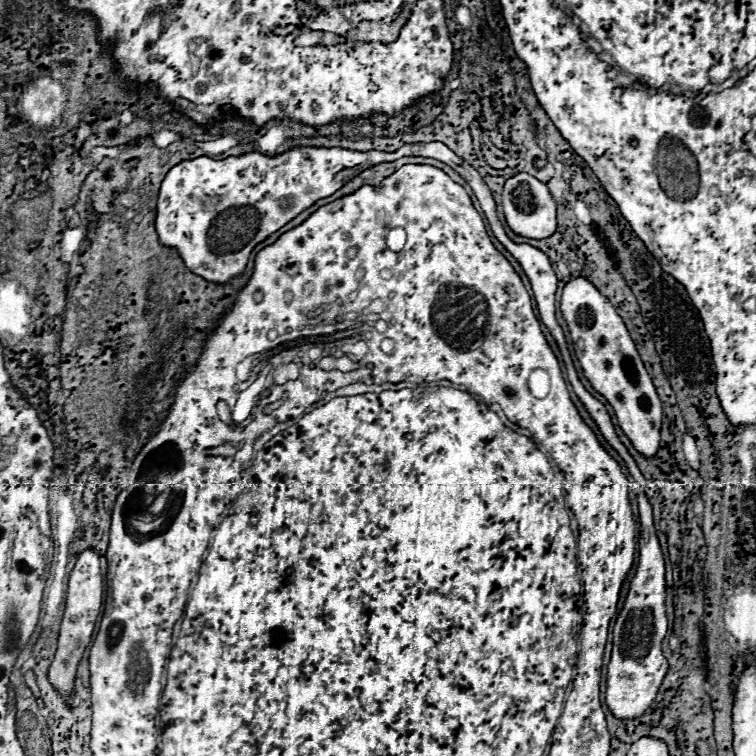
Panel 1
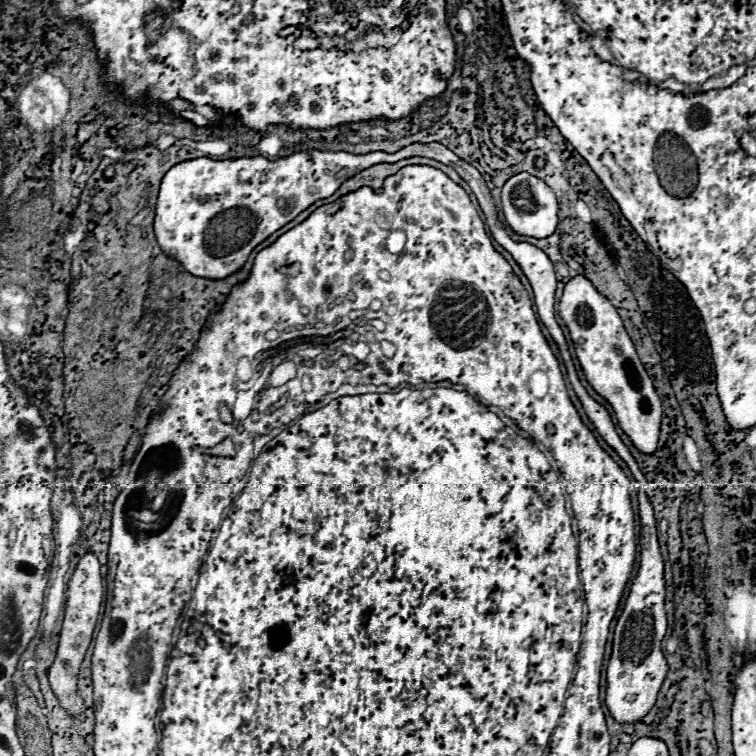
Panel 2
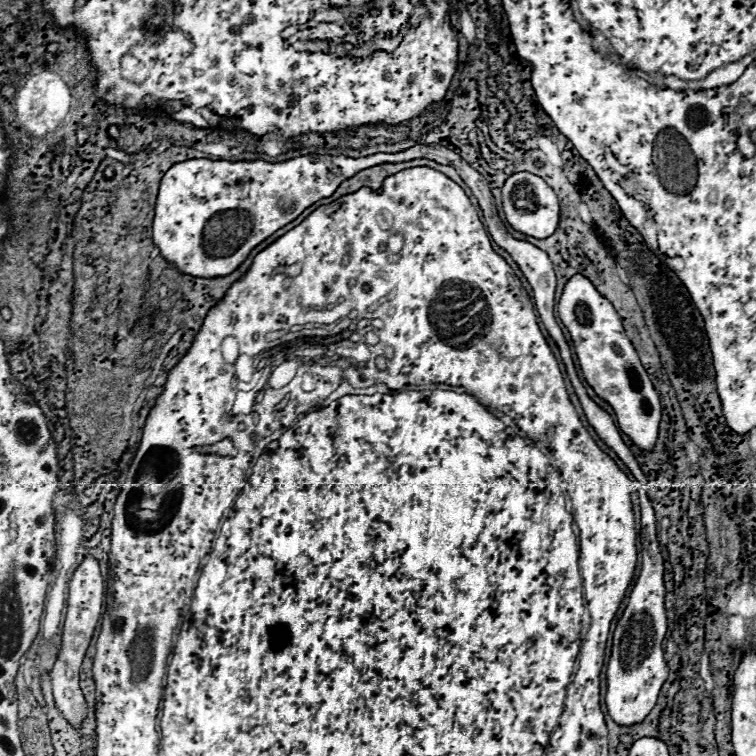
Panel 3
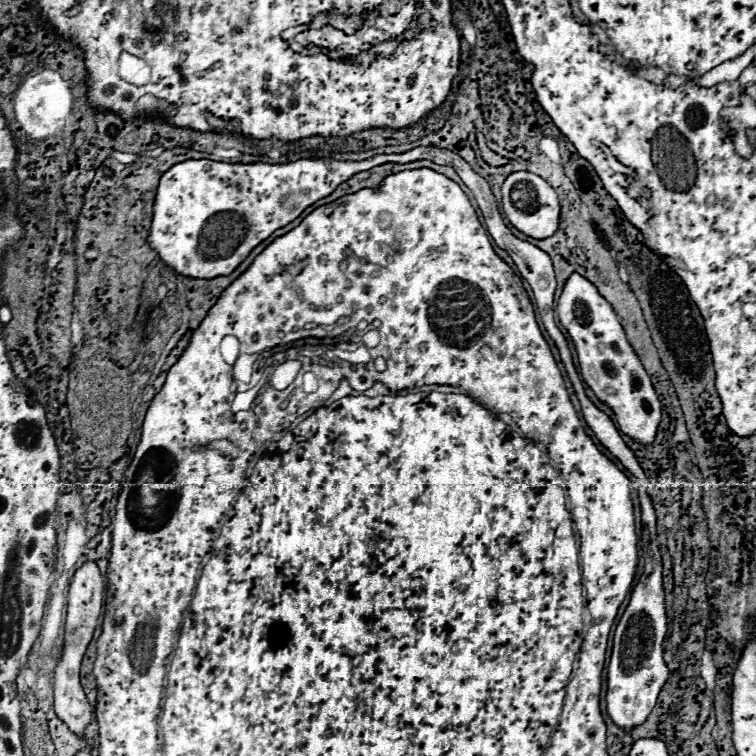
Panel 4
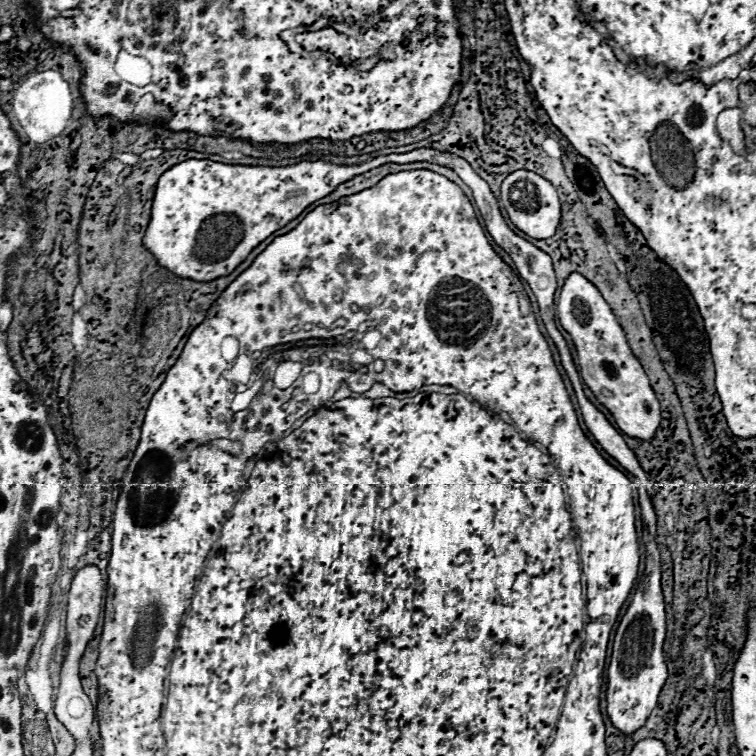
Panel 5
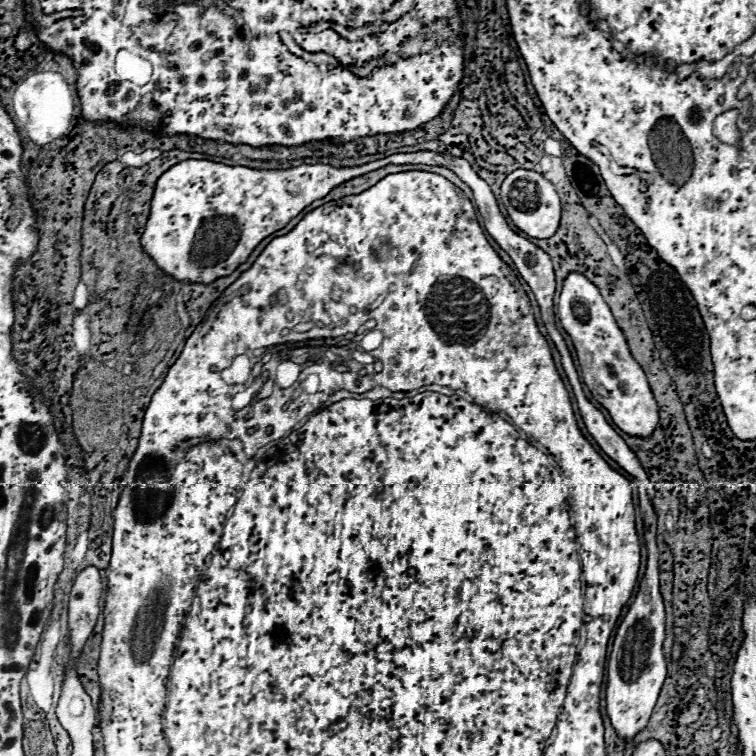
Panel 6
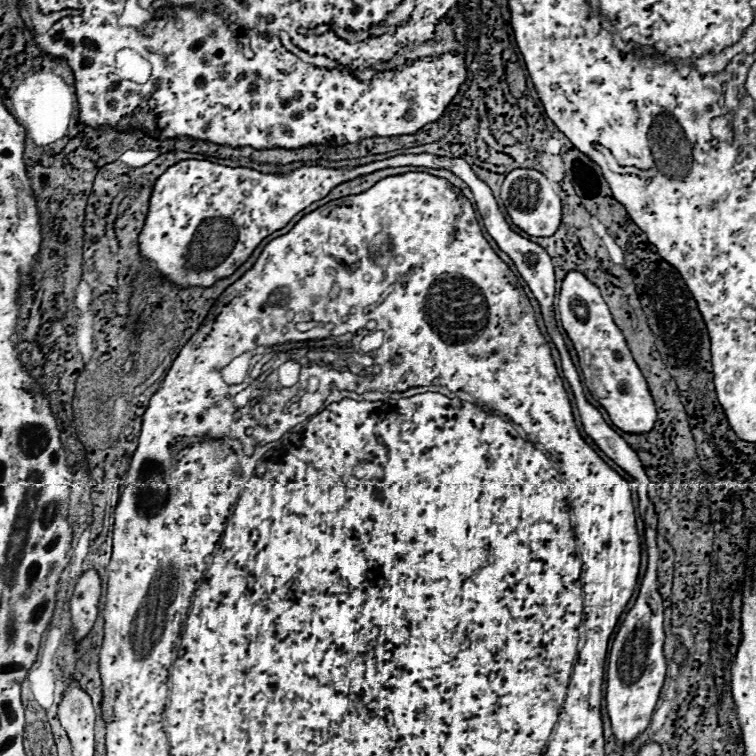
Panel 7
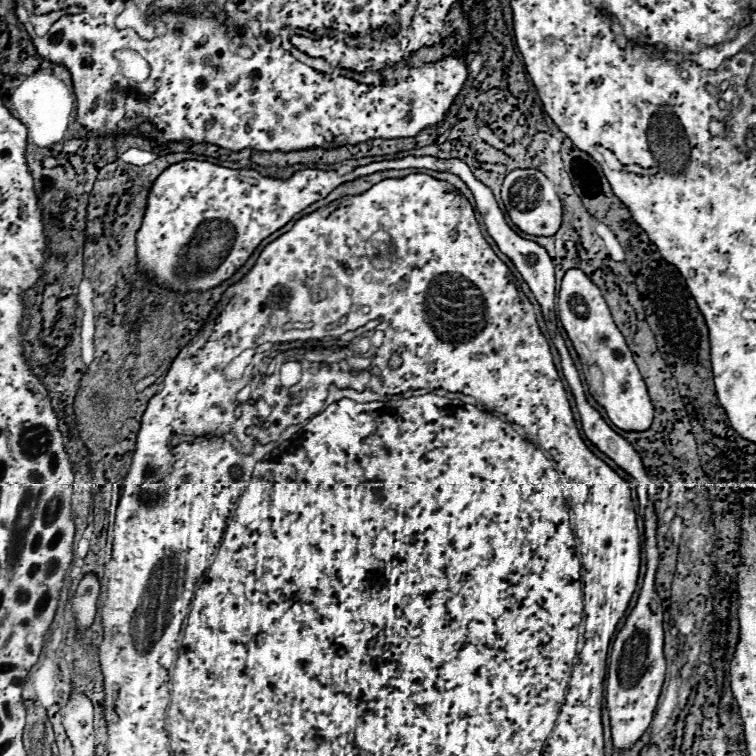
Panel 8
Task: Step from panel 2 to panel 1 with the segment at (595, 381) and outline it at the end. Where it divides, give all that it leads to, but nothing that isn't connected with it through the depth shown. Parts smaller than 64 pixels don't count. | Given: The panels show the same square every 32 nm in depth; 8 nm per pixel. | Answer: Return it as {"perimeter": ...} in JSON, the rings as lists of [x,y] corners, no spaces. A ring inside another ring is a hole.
{"perimeter":[[[574,278],[564,286],[560,298],[562,316],[570,328],[574,352],[580,360],[584,376],[614,408],[622,432],[628,436],[632,446],[644,456],[652,458],[660,448],[660,426],[662,426],[662,402],[656,394],[650,374],[646,372],[634,340],[630,338],[616,308],[598,288],[586,278]]]}

